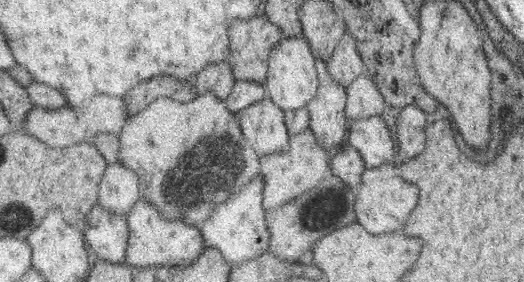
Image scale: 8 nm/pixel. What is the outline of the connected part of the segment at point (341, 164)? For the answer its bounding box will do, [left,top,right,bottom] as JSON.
[330,146,365,192]

